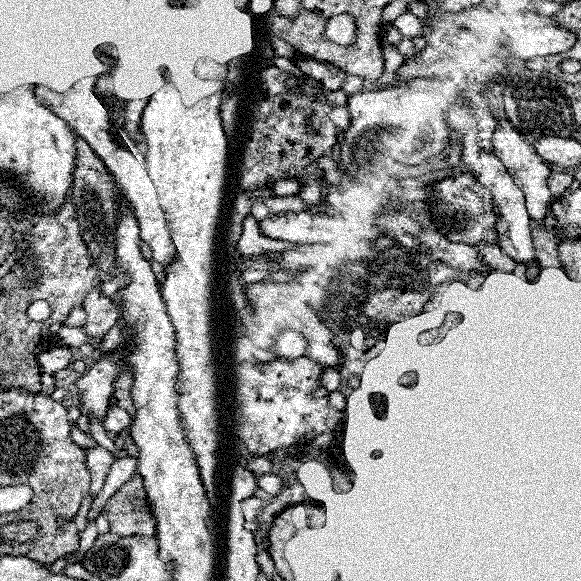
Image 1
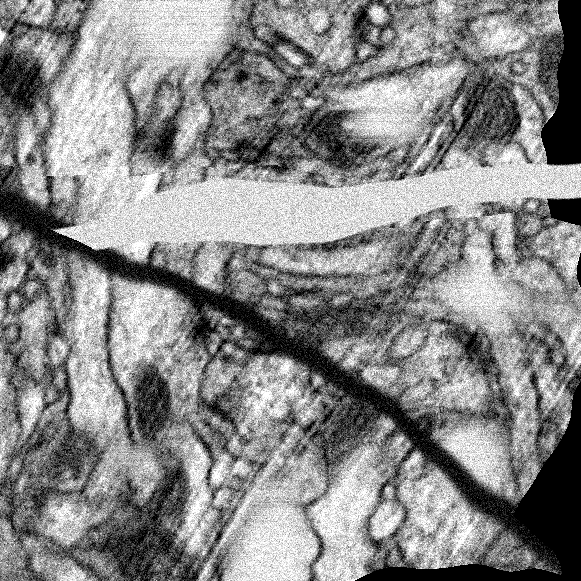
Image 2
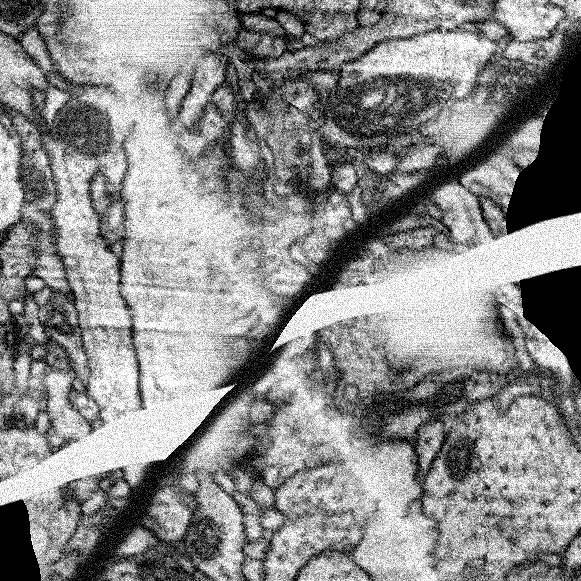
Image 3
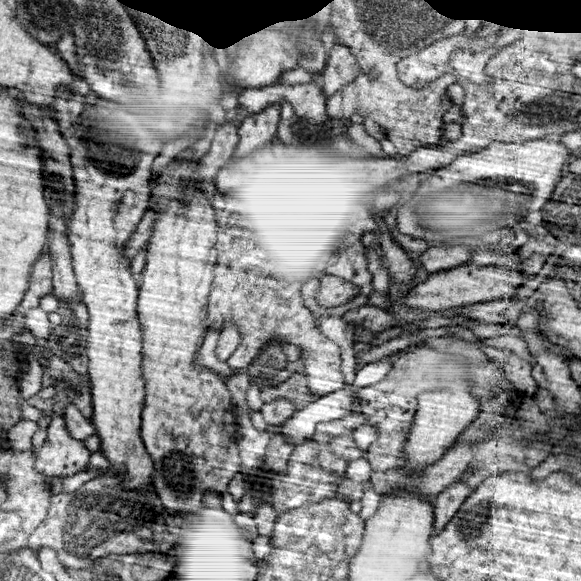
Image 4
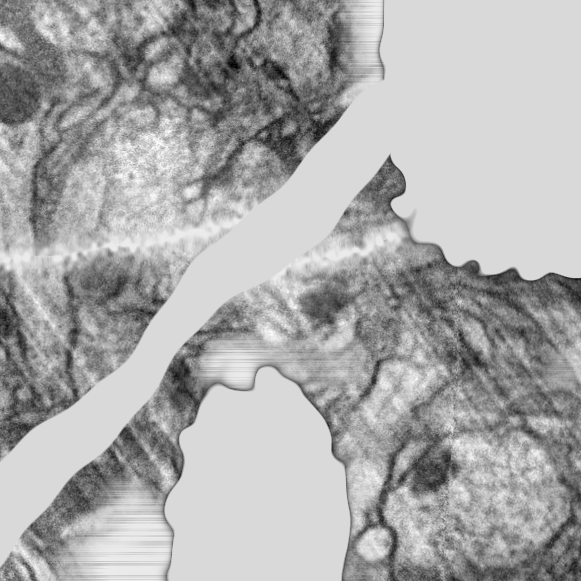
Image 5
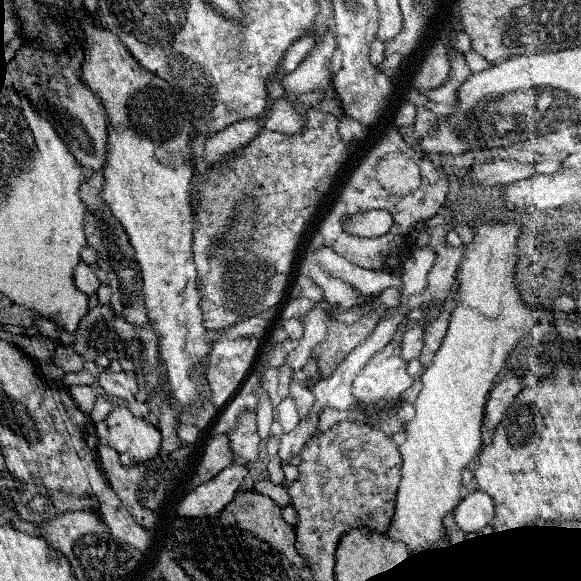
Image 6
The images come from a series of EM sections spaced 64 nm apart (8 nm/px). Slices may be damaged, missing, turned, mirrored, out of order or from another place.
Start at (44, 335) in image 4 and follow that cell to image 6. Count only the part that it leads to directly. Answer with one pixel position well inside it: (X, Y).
(85, 279)

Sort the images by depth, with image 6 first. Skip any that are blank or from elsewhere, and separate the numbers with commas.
6, 5, 4, 3, 2, 1

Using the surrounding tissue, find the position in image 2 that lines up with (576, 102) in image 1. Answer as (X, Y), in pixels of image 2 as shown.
(521, 103)

